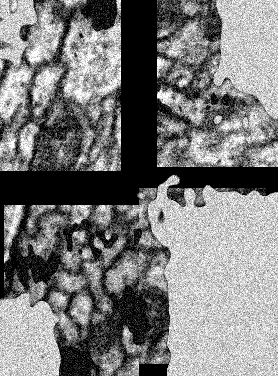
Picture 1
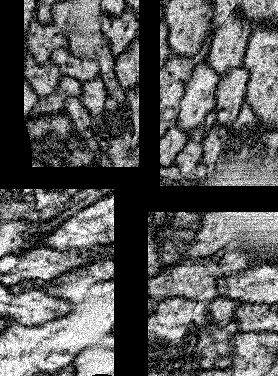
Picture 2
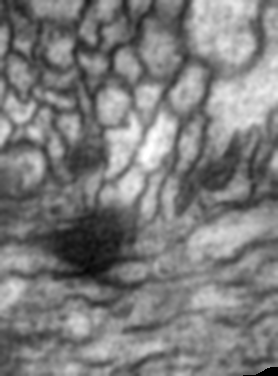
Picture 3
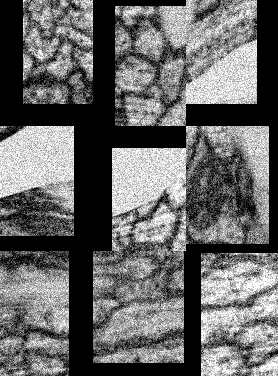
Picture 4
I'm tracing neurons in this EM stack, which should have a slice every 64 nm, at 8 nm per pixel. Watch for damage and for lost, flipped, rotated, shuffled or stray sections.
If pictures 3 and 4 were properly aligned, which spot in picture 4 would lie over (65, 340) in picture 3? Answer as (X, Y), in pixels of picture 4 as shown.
(53, 334)

